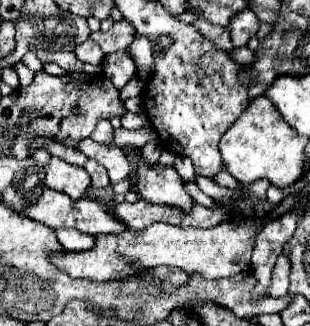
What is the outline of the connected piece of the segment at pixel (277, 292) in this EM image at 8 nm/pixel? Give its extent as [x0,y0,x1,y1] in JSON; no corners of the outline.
[269,256,291,298]

